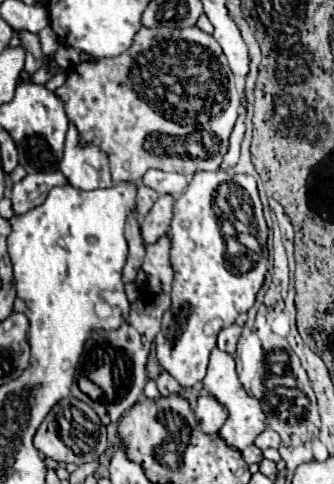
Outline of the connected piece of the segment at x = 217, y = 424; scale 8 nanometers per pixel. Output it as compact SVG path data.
M208 394L198 398L198 404L196 404L194 412L196 412L196 420L198 420L200 430L206 432L206 434L218 434L224 420L228 418L222 404L216 398L208 396Z

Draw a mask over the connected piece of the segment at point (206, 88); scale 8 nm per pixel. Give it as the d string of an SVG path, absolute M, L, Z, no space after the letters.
M140 28L132 46L114 58L82 60L54 92L62 102L68 120L78 128L84 142L100 146L110 160L112 182L140 180L146 170L158 168L176 174L218 170L228 150L228 138L238 118L240 94L226 56L212 34L200 28Z

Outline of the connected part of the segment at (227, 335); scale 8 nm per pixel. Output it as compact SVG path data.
M232 324L232 326L224 328L224 330L218 334L218 348L224 350L224 352L228 352L228 354L234 354L236 342L238 342L238 338L240 338L240 332L242 332L242 328L240 328L238 324Z

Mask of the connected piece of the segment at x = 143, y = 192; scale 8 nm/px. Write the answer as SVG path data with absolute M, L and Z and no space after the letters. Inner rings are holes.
M140 186L138 188L138 216L146 216L148 214L148 210L152 208L152 204L156 202L156 198L158 198L158 194L152 190L152 188L148 188L148 186Z

